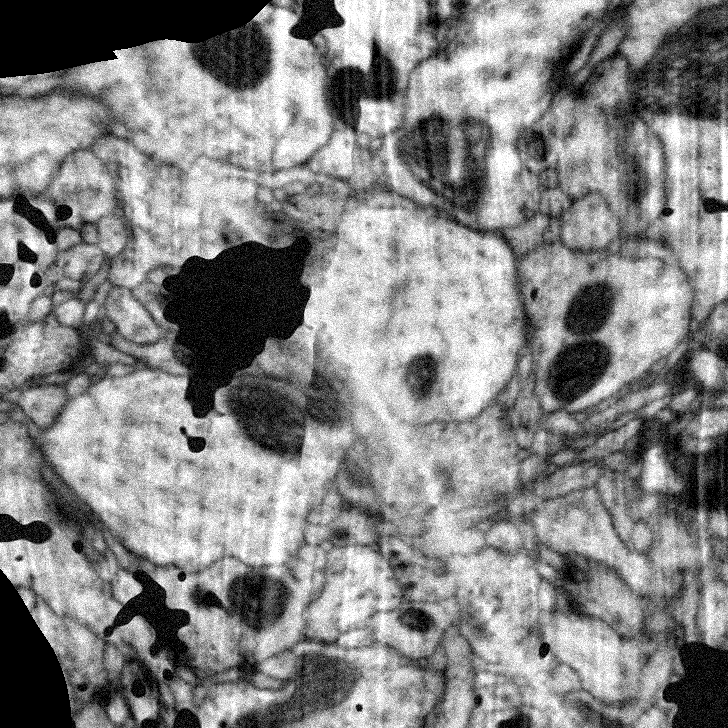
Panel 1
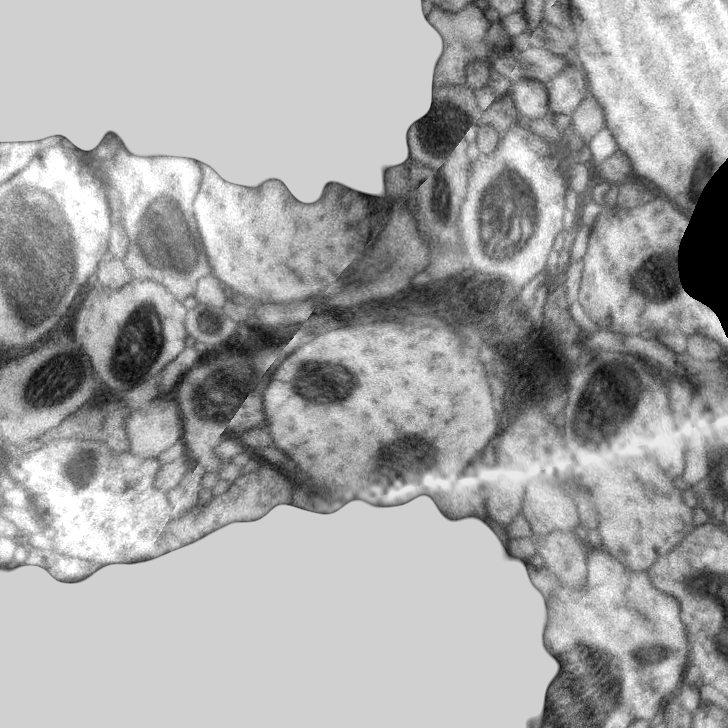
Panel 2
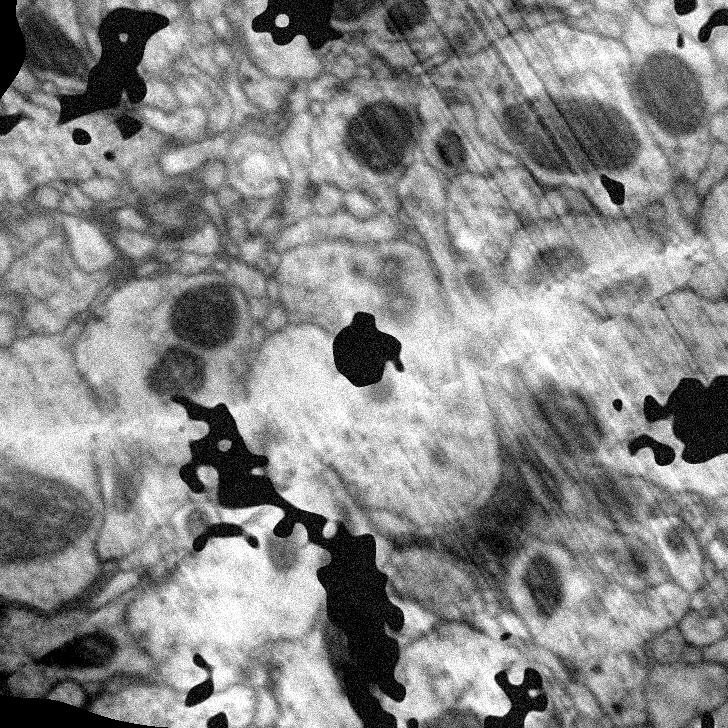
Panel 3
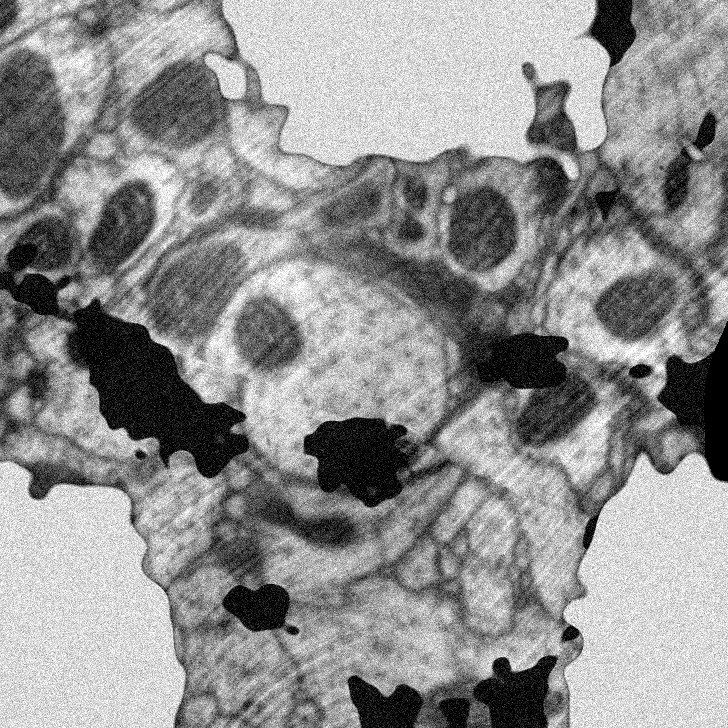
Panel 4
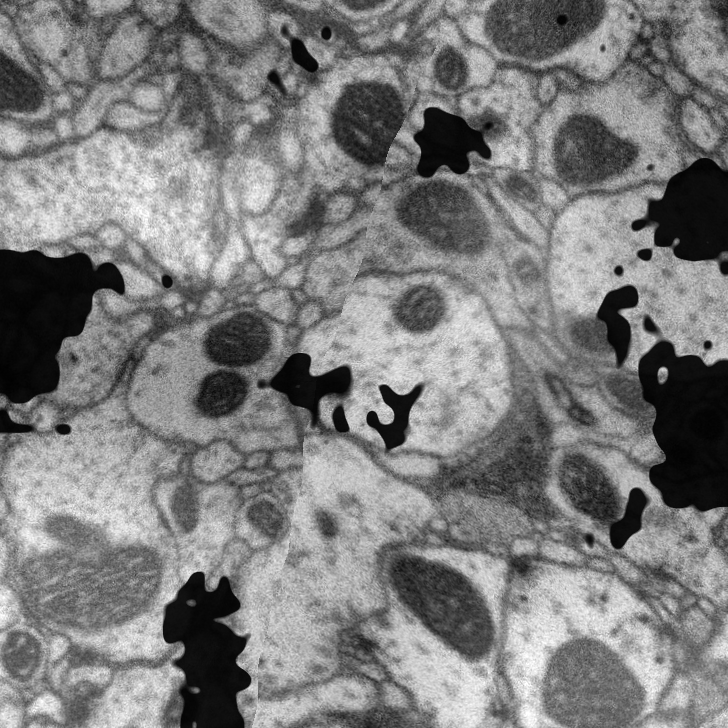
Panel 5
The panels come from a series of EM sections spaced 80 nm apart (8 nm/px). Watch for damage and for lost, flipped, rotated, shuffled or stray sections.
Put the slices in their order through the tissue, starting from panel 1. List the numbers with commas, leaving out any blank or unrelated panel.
1, 3, 5, 4, 2

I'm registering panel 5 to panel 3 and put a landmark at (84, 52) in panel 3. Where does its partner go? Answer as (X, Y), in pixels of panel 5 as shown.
(40, 79)

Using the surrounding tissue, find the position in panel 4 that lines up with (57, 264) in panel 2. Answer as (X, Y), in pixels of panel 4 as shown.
(43, 132)

